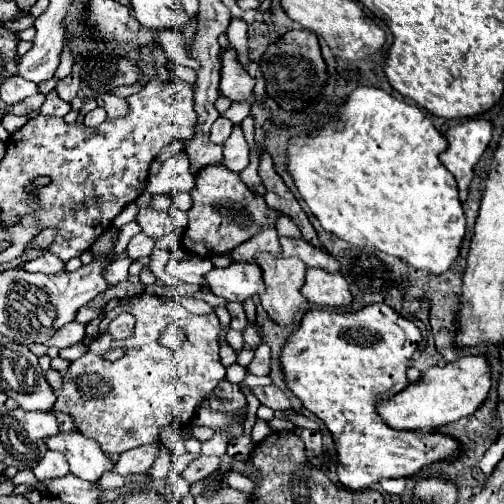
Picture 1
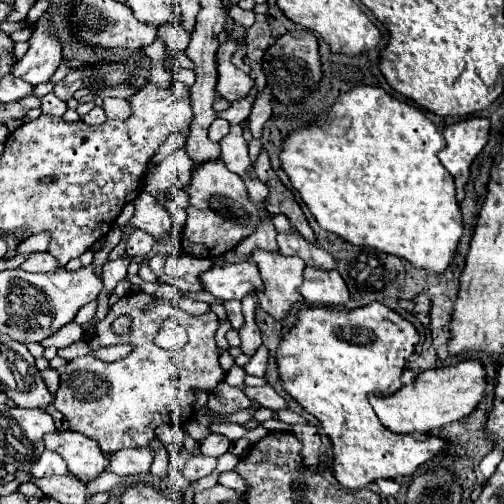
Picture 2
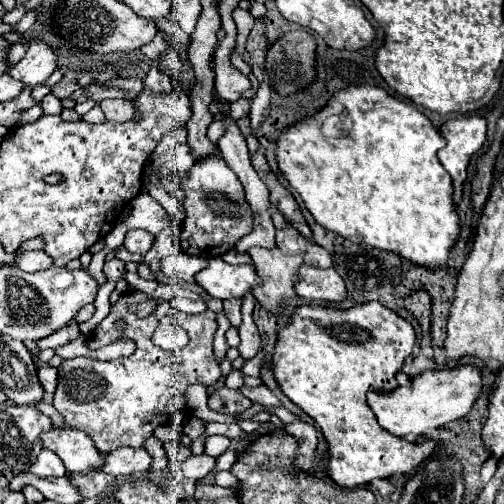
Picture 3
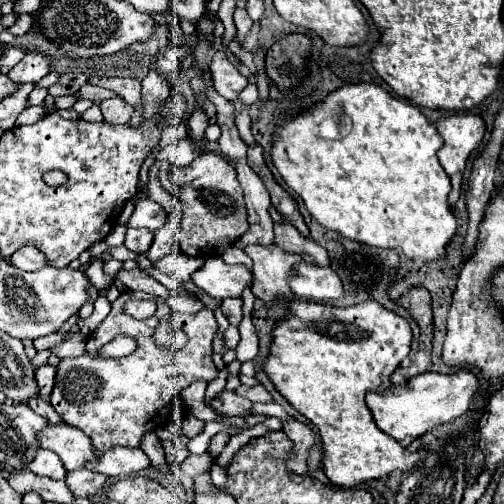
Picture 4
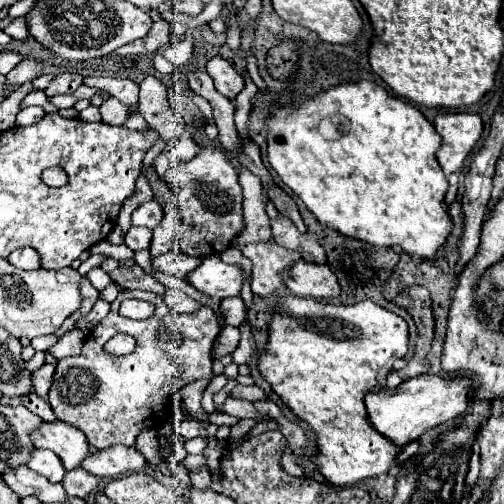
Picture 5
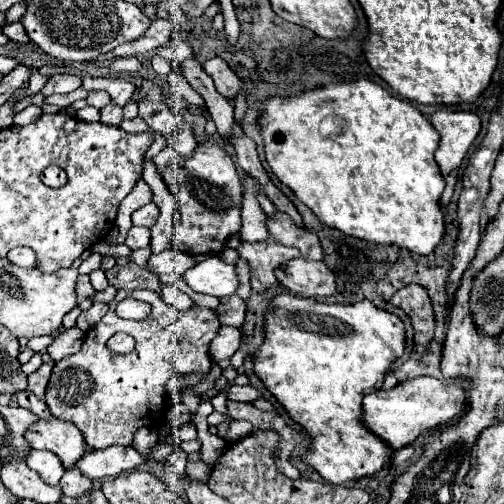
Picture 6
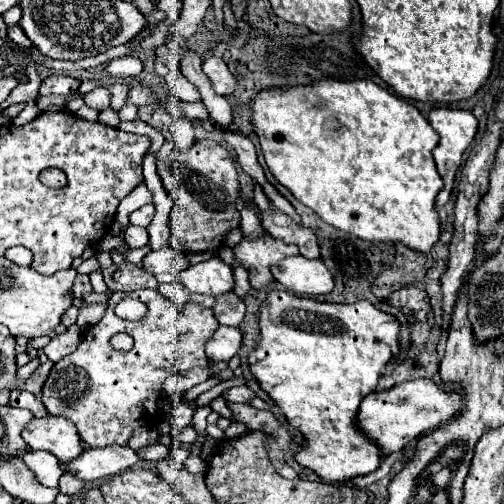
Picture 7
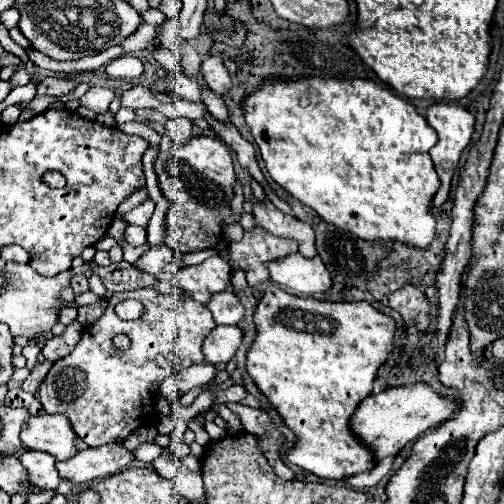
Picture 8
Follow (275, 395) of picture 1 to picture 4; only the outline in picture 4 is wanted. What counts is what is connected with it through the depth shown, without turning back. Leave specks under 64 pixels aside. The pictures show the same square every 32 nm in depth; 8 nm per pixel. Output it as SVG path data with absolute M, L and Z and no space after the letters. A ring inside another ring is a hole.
M238 386L234 390L238 396L248 398L250 402L272 402L272 396L264 390L264 386Z

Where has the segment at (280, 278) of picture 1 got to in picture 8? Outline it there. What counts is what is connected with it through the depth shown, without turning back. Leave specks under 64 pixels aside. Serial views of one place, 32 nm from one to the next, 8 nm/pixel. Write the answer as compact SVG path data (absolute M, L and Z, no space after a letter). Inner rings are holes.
M254 224L252 230L244 230L242 240L228 244L228 252L238 268L246 272L248 284L256 286L270 278L266 264L284 258L286 254L298 252L298 244L296 240L284 240L270 234L260 224Z

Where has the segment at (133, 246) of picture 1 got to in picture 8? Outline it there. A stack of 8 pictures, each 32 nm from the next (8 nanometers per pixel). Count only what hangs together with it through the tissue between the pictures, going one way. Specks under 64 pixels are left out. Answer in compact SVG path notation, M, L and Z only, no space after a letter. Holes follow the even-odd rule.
M128 224L126 226L126 232L124 232L124 240L132 246L140 246L146 242L146 228L142 226L134 226L134 224Z

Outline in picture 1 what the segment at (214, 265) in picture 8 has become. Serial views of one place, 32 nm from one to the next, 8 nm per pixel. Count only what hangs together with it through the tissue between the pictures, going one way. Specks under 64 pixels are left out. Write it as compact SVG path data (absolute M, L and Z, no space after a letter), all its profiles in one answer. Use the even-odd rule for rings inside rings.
M234 262L226 268L212 268L204 280L212 294L228 302L244 302L246 298L264 292L260 266L254 262Z

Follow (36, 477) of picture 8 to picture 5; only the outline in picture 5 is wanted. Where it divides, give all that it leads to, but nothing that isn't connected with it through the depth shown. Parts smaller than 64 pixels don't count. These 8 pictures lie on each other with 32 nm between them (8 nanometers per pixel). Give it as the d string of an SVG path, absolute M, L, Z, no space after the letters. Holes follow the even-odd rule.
M34 450L30 460L28 460L28 468L42 474L52 484L60 482L64 478L64 474L66 474L60 458L54 452L48 452L48 450Z

